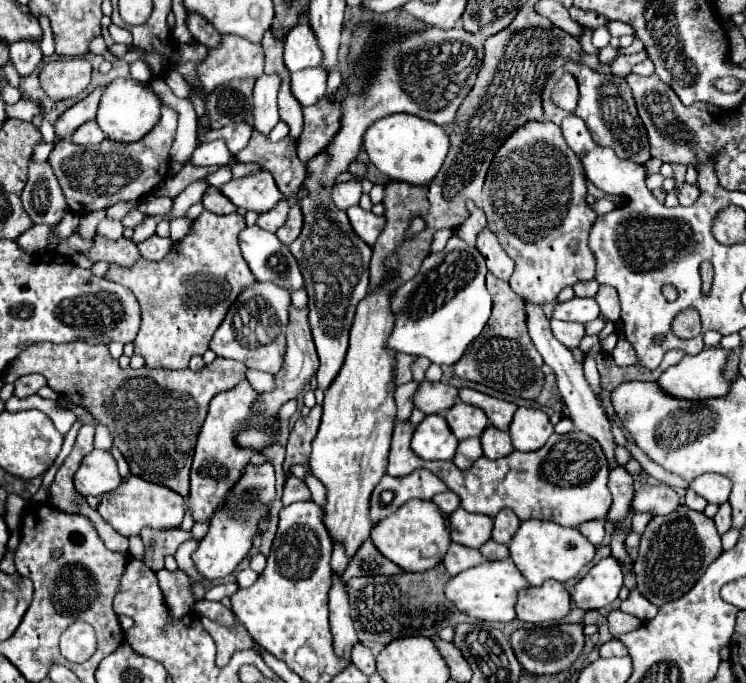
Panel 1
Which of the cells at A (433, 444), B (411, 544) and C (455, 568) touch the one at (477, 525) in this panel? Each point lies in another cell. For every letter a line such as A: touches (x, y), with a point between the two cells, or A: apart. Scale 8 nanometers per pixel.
A: apart
B: touches (450, 528)
C: touches (464, 545)

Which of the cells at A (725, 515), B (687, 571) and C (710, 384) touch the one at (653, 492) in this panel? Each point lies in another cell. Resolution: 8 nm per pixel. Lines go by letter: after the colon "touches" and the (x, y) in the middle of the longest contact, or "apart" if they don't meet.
A: apart
B: touches (668, 513)
C: apart

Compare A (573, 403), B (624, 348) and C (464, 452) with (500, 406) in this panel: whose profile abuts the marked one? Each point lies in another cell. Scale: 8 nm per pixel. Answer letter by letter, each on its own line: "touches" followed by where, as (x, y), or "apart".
A: apart
B: apart
C: apart

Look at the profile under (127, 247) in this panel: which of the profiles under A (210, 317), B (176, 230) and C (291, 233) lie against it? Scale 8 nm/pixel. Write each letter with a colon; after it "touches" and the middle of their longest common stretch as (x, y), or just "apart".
A: touches (125, 266)
B: apart
C: apart

